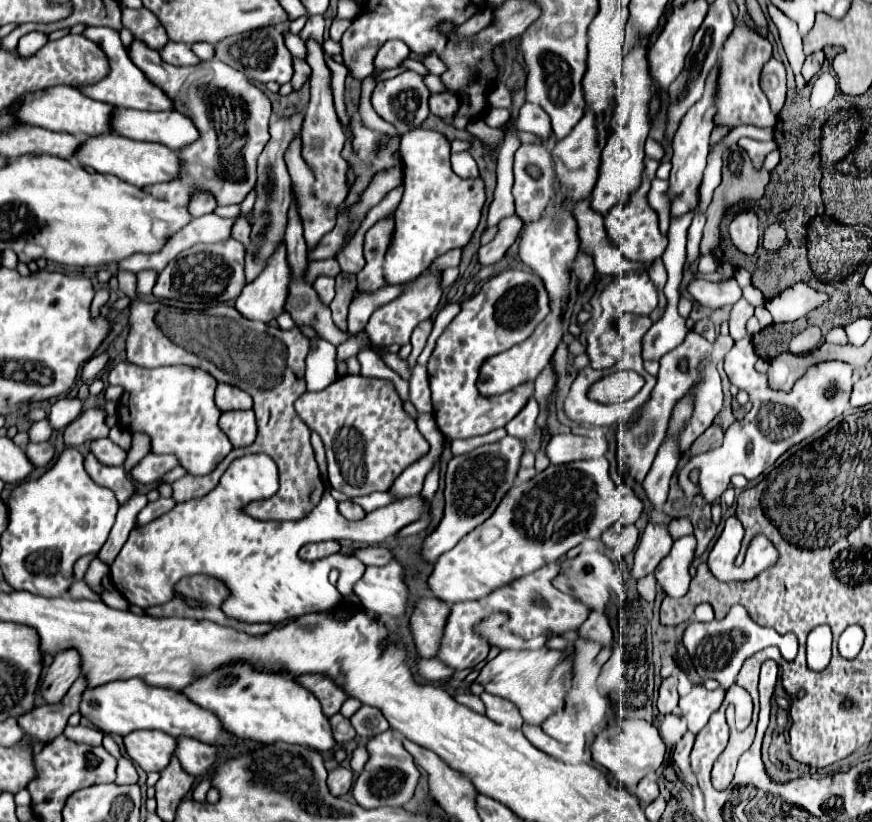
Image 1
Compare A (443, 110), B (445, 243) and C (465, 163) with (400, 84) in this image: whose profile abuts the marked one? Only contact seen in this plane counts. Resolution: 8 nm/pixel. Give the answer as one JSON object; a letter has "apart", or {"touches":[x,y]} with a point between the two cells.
{"A":{"touches":[428,104]},"B":{"touches":[411,130]},"C":"apart"}

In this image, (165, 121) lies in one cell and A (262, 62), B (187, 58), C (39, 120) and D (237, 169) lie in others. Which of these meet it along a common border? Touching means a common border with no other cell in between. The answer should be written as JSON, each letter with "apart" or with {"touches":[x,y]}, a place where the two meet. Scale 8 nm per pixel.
{"A":"apart","B":"apart","C":{"touches":[111,119]},"D":{"touches":[193,126]}}

